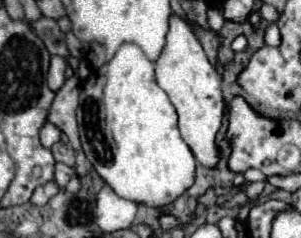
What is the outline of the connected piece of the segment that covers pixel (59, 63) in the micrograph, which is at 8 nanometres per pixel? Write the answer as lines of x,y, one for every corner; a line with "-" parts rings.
53,55
51,67
49,67
49,77
47,77
47,85
51,91
57,91
65,83
65,69
67,69
67,59

